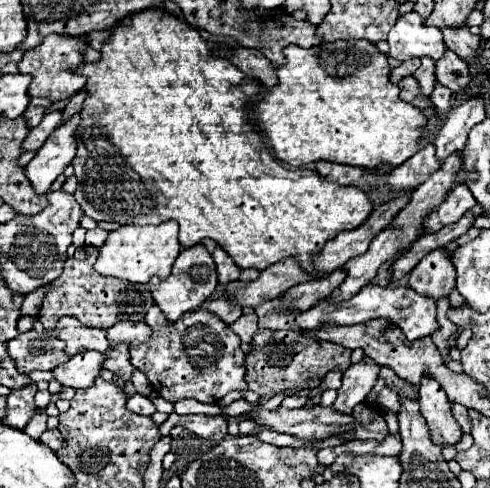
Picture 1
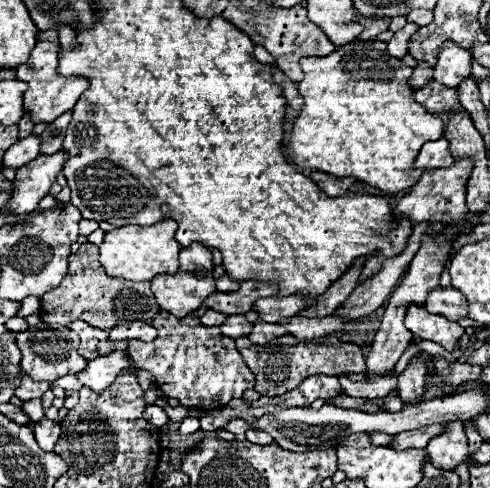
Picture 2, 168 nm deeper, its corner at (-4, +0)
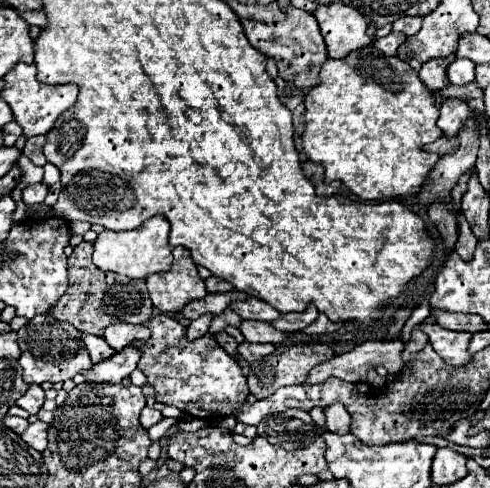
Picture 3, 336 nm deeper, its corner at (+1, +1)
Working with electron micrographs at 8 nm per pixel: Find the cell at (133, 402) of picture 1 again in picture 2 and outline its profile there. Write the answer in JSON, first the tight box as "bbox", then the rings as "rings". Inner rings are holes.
{"bbox":[144,406,170,428],"rings":[[[148,406],[148,408],[144,410],[144,418],[146,418],[150,424],[154,424],[156,428],[162,428],[164,424],[170,422],[170,420],[168,420],[168,414],[166,414],[162,408],[158,408],[158,406]]]}

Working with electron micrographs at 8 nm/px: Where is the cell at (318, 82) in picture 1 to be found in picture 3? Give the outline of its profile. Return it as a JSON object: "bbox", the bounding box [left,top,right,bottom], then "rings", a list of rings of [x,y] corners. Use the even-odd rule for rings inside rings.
{"bbox":[301,45,443,201],"rings":[[[373,45],[351,51],[343,59],[327,59],[319,73],[319,83],[305,93],[305,129],[301,135],[305,157],[325,169],[325,181],[343,181],[355,195],[367,201],[385,201],[395,197],[417,195],[427,173],[439,159],[425,153],[423,145],[437,141],[443,133],[435,125],[439,117],[433,93],[421,83],[417,71],[397,55],[387,57]]]}

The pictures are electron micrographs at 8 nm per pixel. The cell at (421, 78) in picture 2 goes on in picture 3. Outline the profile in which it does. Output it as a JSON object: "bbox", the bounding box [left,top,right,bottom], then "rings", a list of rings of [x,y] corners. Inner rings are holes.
{"bbox":[419,59,451,91],"rings":[[[431,59],[427,63],[421,65],[419,69],[419,77],[425,83],[425,87],[429,91],[437,91],[443,89],[443,85],[447,85],[447,65],[451,63],[451,59]]]}

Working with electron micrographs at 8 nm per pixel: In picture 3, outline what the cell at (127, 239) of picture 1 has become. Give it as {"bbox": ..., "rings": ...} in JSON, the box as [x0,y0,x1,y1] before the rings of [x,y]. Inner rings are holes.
{"bbox":[93,215,173,279],"rings":[[[155,215],[145,221],[145,225],[131,231],[103,231],[93,243],[93,263],[101,271],[115,271],[131,279],[145,279],[151,273],[169,271],[173,265],[169,245],[169,221],[161,215]]]}

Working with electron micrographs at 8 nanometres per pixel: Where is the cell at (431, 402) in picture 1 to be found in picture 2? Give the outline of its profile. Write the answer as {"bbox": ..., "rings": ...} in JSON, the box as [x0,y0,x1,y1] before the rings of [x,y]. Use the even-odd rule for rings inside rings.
{"bbox":[426,422,468,470],"rings":[[[462,422],[446,424],[446,432],[432,438],[426,446],[430,462],[442,470],[454,470],[458,464],[468,462],[468,440]]]}

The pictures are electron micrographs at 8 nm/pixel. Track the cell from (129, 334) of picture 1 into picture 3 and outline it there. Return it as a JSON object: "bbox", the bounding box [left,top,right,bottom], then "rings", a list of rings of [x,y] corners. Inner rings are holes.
{"bbox":[103,323,149,351],"rings":[[[115,323],[109,325],[103,333],[103,339],[115,349],[121,351],[127,347],[131,341],[147,341],[149,329],[147,325],[127,325],[127,323]]]}

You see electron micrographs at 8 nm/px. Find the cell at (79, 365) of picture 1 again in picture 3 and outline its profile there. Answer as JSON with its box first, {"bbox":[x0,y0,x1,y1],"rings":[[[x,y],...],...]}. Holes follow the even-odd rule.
{"bbox":[81,345,141,385],"rings":[[[127,345],[125,349],[117,351],[113,357],[95,363],[91,369],[83,371],[81,375],[83,375],[89,383],[107,383],[107,385],[121,383],[121,379],[129,377],[131,371],[137,367],[139,357],[141,357],[139,349]]]}

